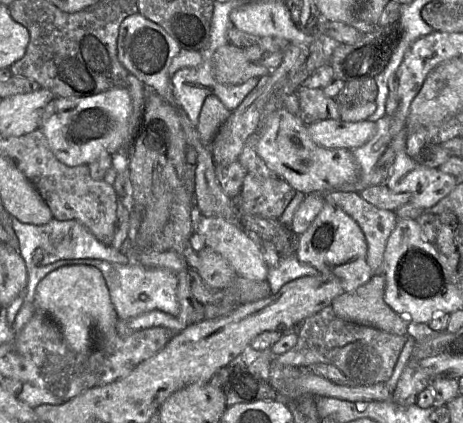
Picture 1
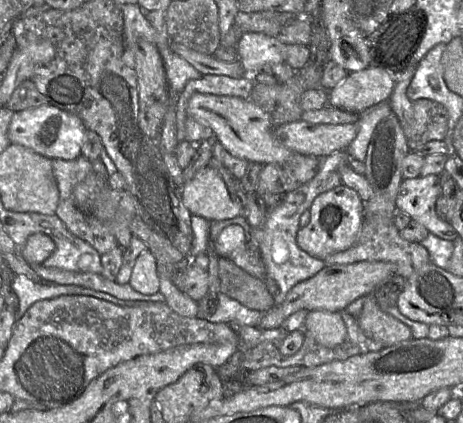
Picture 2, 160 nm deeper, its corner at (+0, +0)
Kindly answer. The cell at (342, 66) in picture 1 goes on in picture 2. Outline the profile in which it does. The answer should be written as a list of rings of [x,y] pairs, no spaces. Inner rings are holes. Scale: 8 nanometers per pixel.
[[[416,6],[404,13],[390,15],[379,29],[367,37],[370,52],[369,67],[383,69],[392,75],[400,74],[408,66],[418,47],[418,45],[415,47],[415,41],[419,32],[426,28],[427,15]]]

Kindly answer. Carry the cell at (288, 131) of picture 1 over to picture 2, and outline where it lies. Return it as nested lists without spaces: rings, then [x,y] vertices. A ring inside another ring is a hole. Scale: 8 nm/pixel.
[[[195,93],[189,100],[188,115],[203,126],[210,128],[213,136],[221,142],[231,155],[248,162],[256,162],[263,165],[271,163],[283,164],[290,161],[295,155],[301,155],[286,148],[276,138],[275,127],[270,115],[250,100],[236,96],[217,96],[212,94]]]

